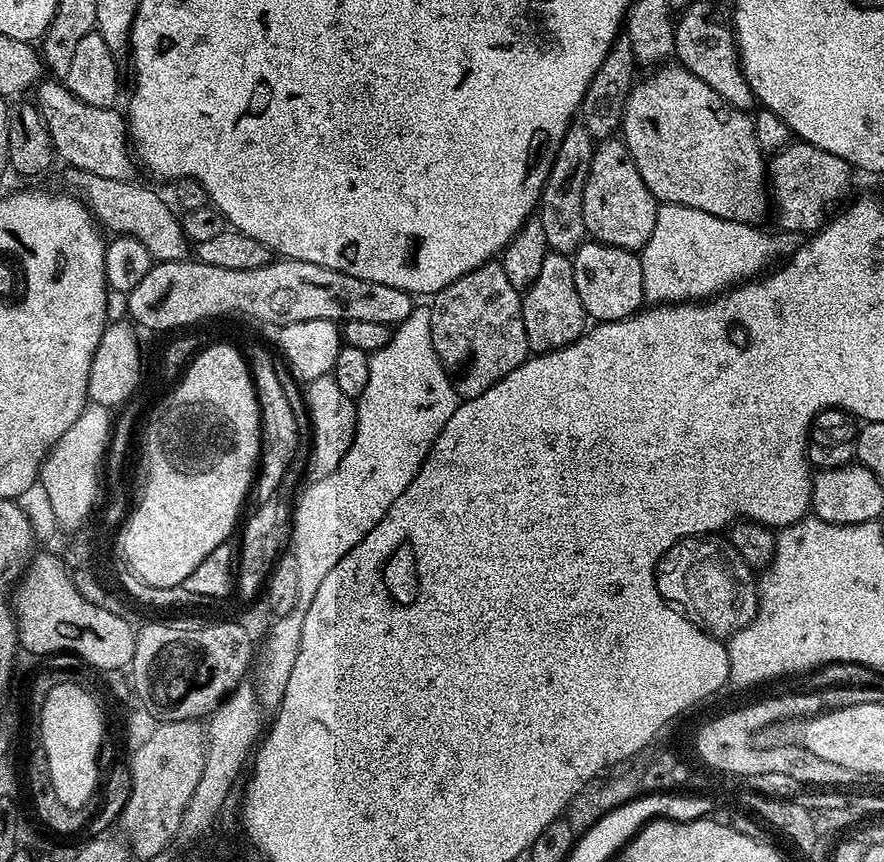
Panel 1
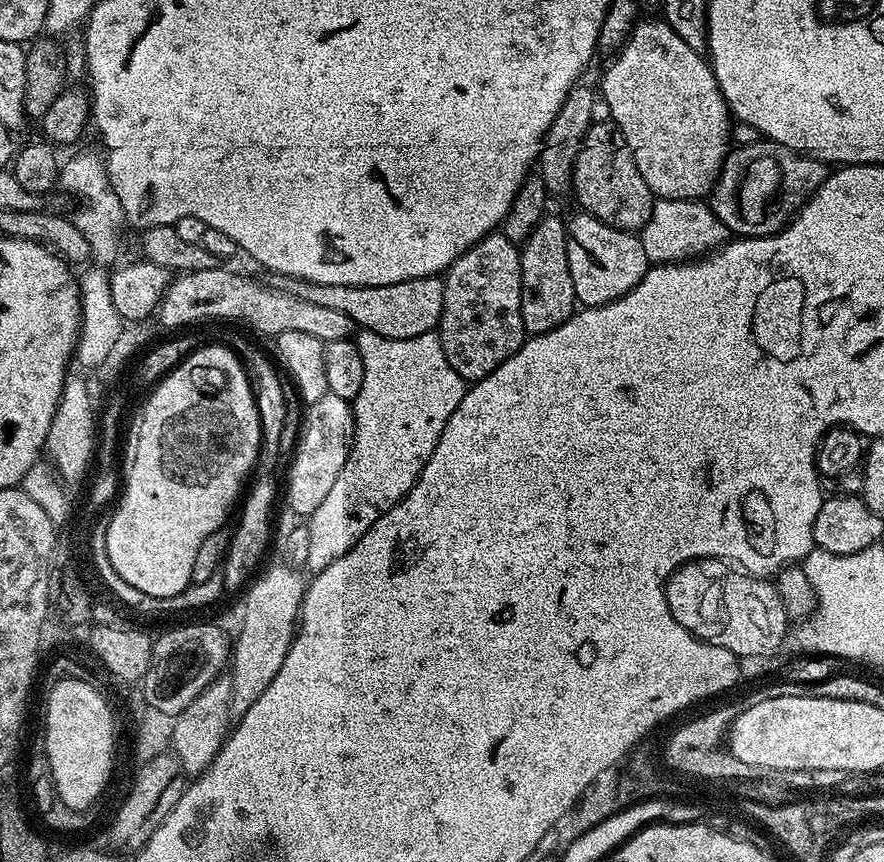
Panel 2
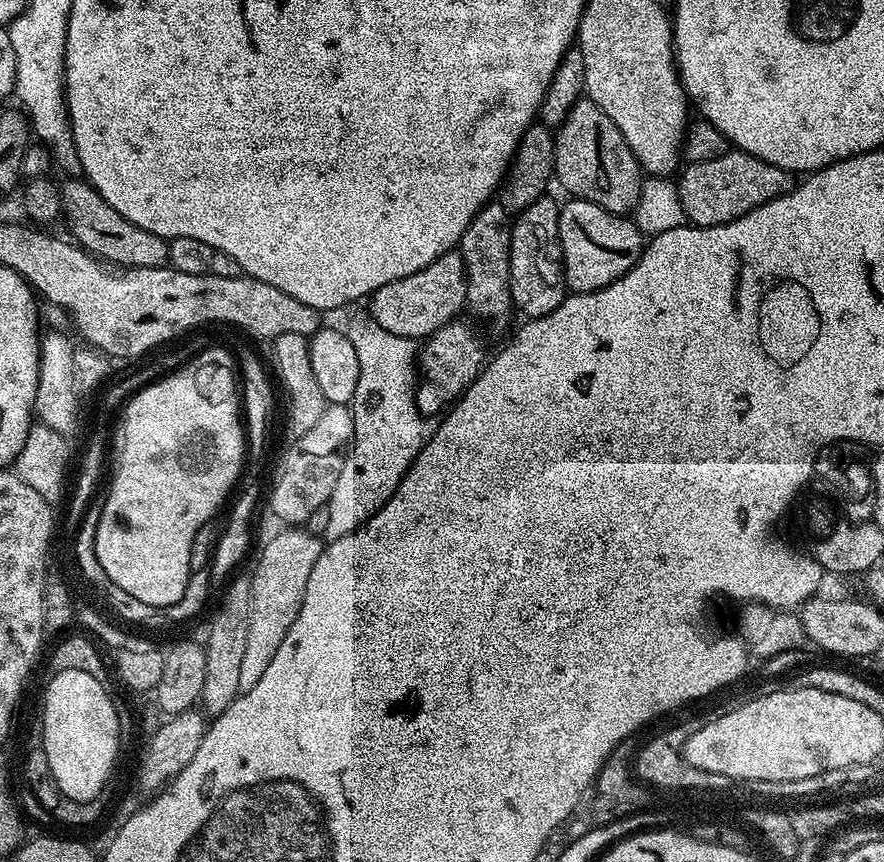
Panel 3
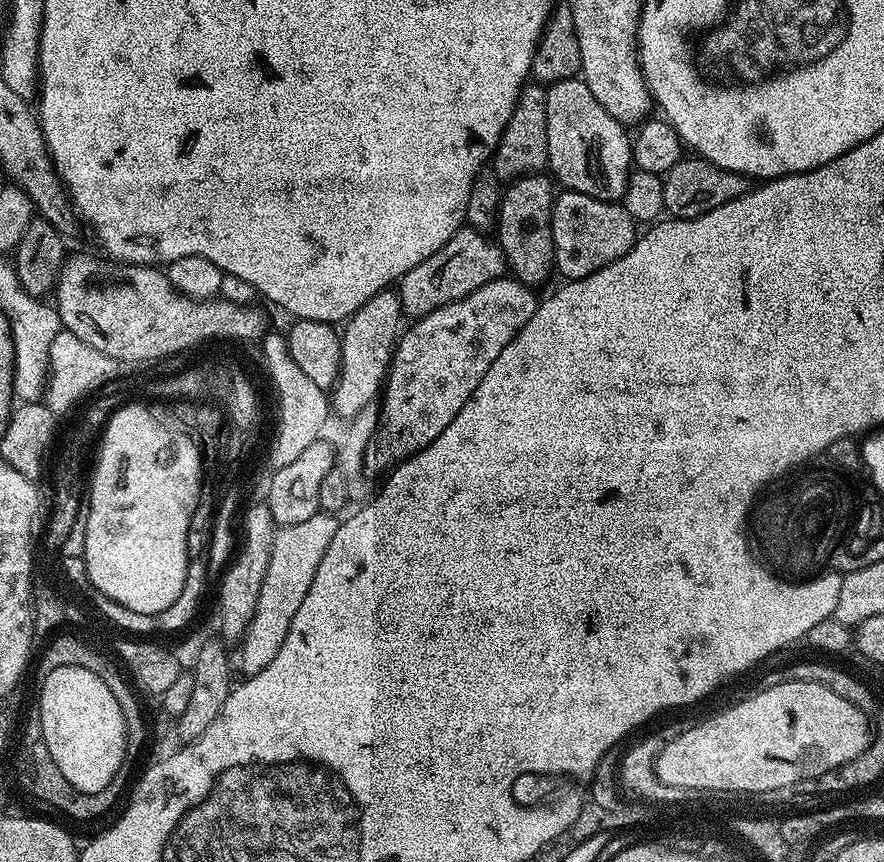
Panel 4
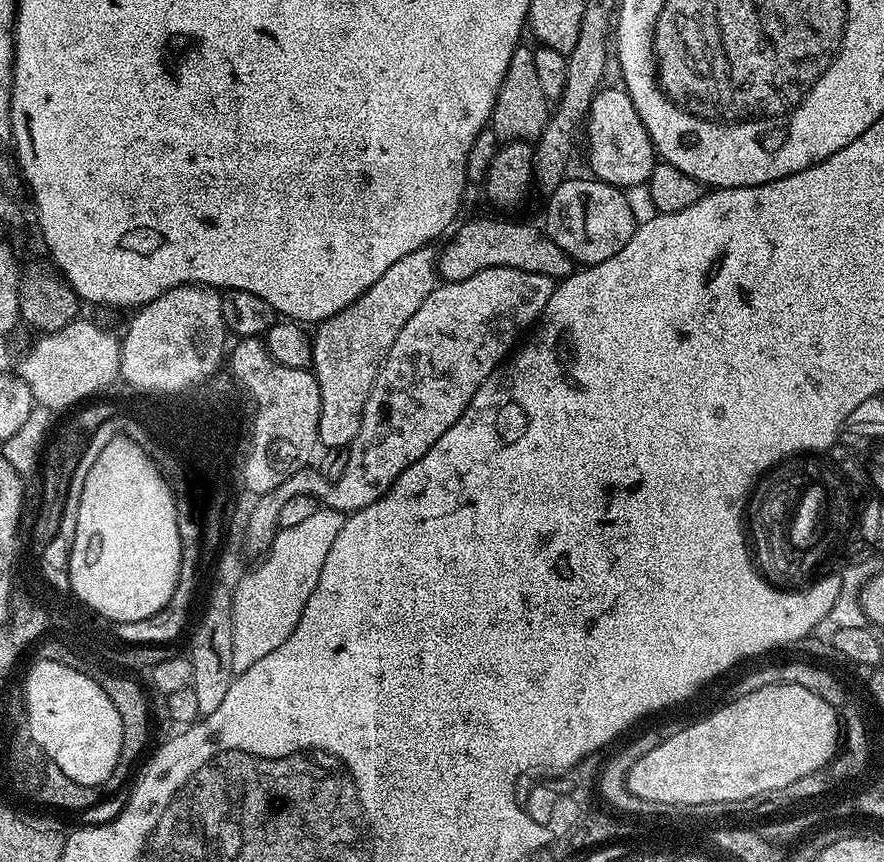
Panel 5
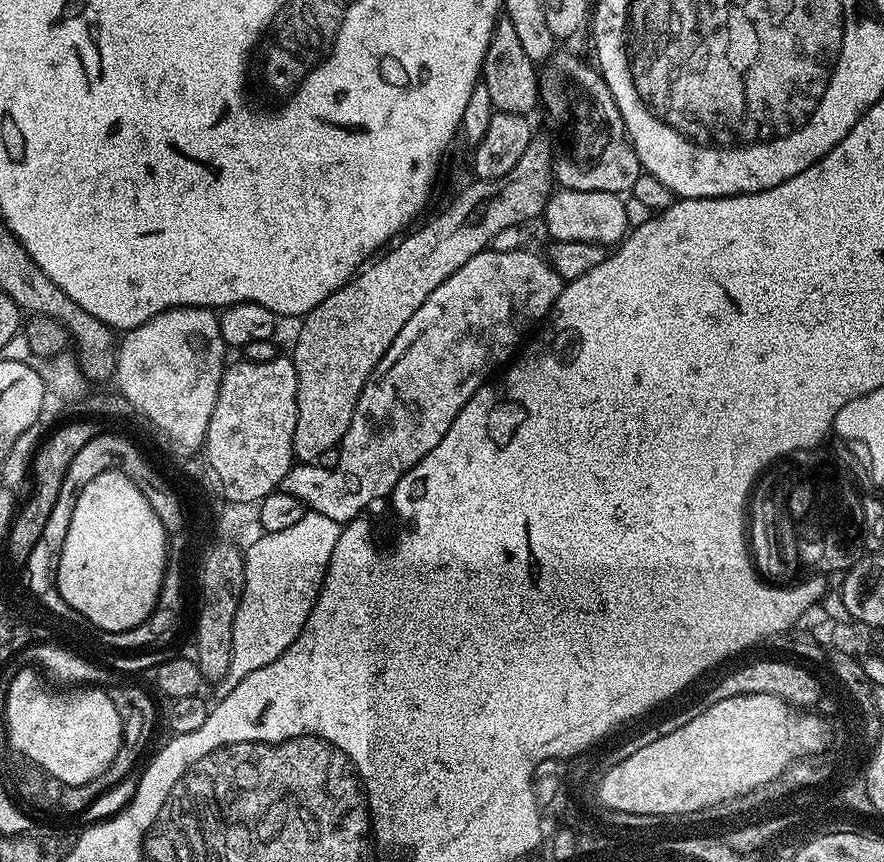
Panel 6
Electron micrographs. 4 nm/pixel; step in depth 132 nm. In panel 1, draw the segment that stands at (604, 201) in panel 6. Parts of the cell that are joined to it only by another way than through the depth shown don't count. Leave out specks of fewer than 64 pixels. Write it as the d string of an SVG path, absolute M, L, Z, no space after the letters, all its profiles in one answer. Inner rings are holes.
M589 239L571 253L570 259L574 286L578 286L578 298L582 298L585 317L592 319L593 316L593 321L609 324L634 316L645 307L642 262L637 253Z

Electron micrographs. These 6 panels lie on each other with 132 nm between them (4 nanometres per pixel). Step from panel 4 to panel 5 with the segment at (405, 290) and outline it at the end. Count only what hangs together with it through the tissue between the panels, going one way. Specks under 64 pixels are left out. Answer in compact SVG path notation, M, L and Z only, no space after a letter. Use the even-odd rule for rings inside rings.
M472 220L462 224L455 229L456 237L439 251L438 276L441 281L465 280L487 268L513 268L537 272L559 282L574 271L574 261L537 225L536 229L532 224L514 224L510 220Z

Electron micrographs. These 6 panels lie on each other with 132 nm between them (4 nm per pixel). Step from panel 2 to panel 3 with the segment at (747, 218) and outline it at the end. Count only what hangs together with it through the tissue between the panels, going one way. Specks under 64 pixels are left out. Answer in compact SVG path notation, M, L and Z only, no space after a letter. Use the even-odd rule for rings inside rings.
M730 150L722 158L688 164L679 173L678 187L687 223L705 228L736 220L774 198L785 196L794 187L794 176L770 162L739 150Z

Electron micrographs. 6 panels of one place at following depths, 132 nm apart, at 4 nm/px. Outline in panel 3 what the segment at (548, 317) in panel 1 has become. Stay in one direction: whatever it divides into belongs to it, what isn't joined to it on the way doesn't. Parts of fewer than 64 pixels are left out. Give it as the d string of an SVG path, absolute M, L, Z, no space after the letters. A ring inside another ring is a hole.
M545 194L540 197L538 202L526 206L515 217L512 225L512 241L510 242L510 294L517 313L521 312L521 317L531 318L534 316L545 316L554 310L564 300L566 295L566 285L564 283L564 255L560 249L560 231L558 222L560 221L559 203L555 204L551 200L551 195Z

